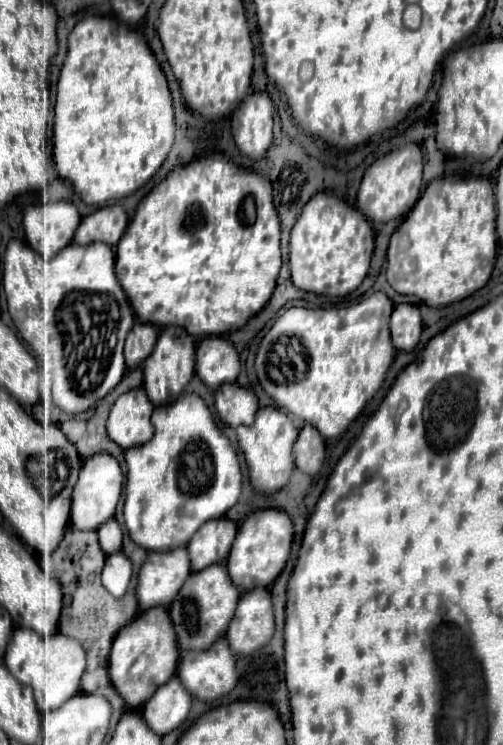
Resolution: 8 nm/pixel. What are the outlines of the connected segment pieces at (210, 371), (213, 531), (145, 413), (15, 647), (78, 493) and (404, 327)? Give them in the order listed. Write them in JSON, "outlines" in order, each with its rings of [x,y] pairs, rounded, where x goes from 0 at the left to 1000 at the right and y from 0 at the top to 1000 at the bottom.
{"outlines":[[[[410,451],[390,470],[390,502],[421,523],[449,513],[469,513],[477,499],[473,472],[445,451]]],[[[453,695],[414,698],[410,703],[402,703],[402,709],[394,709],[394,714],[382,719],[374,730],[382,765],[394,768],[417,757],[445,754],[465,728],[469,711],[469,701]]],[[[282,518],[239,529],[215,556],[215,585],[243,604],[294,593],[306,583],[298,569],[302,548],[306,545],[298,542],[290,526],[282,526]]],[[[32,843],[20,856],[20,870],[12,870],[8,891],[20,905],[44,918],[64,921],[76,953],[107,953],[123,948],[139,934],[159,929],[159,907],[171,897],[171,878],[155,859],[107,851],[107,854],[76,854],[60,848],[60,843]]],[[[203,607],[203,612],[179,612],[179,617],[167,617],[155,647],[147,652],[139,701],[159,711],[191,711],[203,701],[219,698],[243,663],[243,650],[247,639],[227,612],[211,612],[211,607]]],[[[827,408],[783,411],[775,446],[779,446],[779,459],[791,470],[807,470],[807,472],[823,470],[823,464],[835,459],[835,446],[839,446],[835,413]]]]}

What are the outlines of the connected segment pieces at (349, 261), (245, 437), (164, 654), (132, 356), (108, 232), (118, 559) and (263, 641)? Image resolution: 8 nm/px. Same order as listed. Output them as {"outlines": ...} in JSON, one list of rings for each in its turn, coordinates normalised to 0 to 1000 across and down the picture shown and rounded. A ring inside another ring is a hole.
{"outlines":[[[[660,258],[624,260],[600,279],[577,314],[577,368],[581,379],[624,395],[688,397],[704,392],[736,360],[744,336],[744,303],[708,277],[676,268]]],[[[529,545],[513,550],[505,569],[473,572],[469,580],[473,580],[473,593],[485,607],[485,615],[493,620],[493,636],[497,636],[501,652],[521,660],[545,660],[565,655],[584,628],[581,596],[592,585],[592,574],[584,572],[584,566],[561,550],[545,545]]],[[[298,816],[298,821],[278,821],[227,856],[219,875],[219,913],[250,945],[258,945],[258,950],[274,950],[274,945],[290,942],[314,921],[350,905],[354,886],[358,881],[354,870],[346,870],[346,843],[338,843],[334,819]]],[[[290,432],[266,435],[247,462],[247,478],[250,478],[254,494],[278,491],[294,481],[294,475],[310,462],[310,454],[314,454],[314,440],[306,435],[290,435]]],[[[211,277],[171,293],[163,293],[163,301],[155,303],[147,314],[151,328],[183,328],[183,325],[207,325],[215,330],[231,330],[239,317],[247,314],[254,303],[254,290],[243,277]]],[[[227,741],[227,746],[211,749],[203,765],[203,784],[223,800],[231,803],[247,800],[258,776],[262,776],[262,754],[247,741]]],[[[505,789],[505,795],[485,795],[481,805],[473,805],[473,821],[465,821],[465,832],[457,832],[457,843],[449,846],[449,859],[465,878],[493,881],[521,867],[533,864],[545,848],[545,824],[541,824],[541,805],[529,789]]]]}

